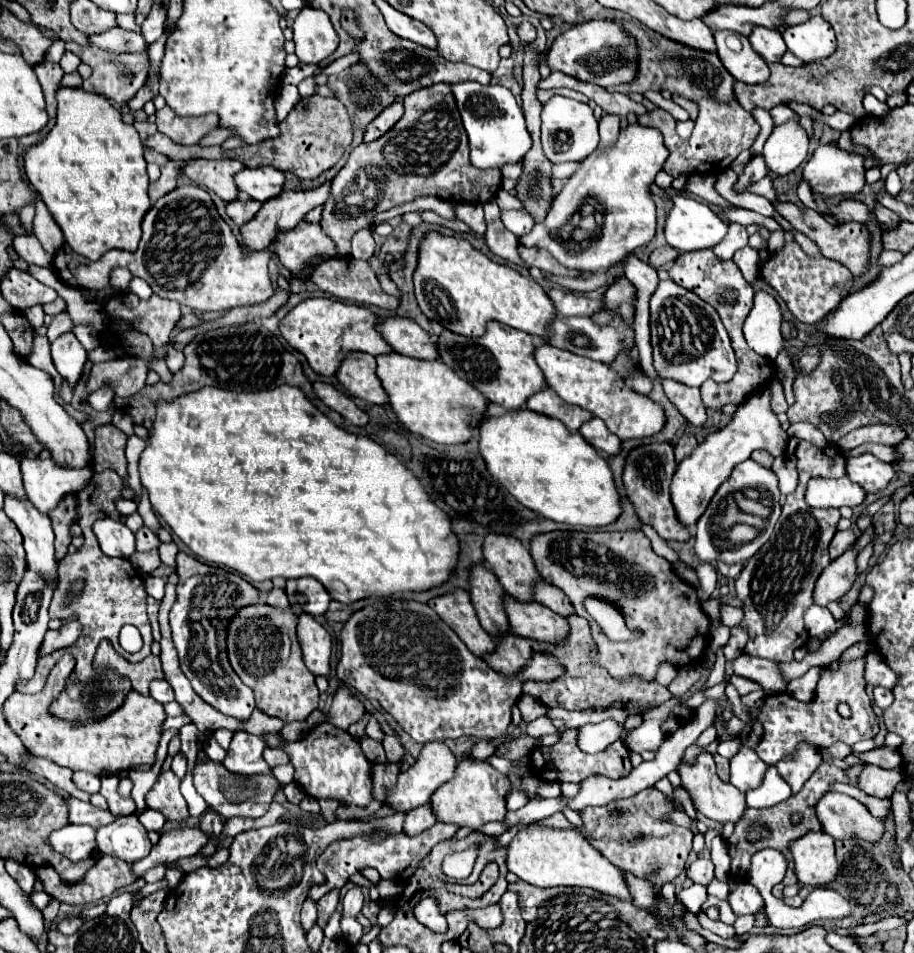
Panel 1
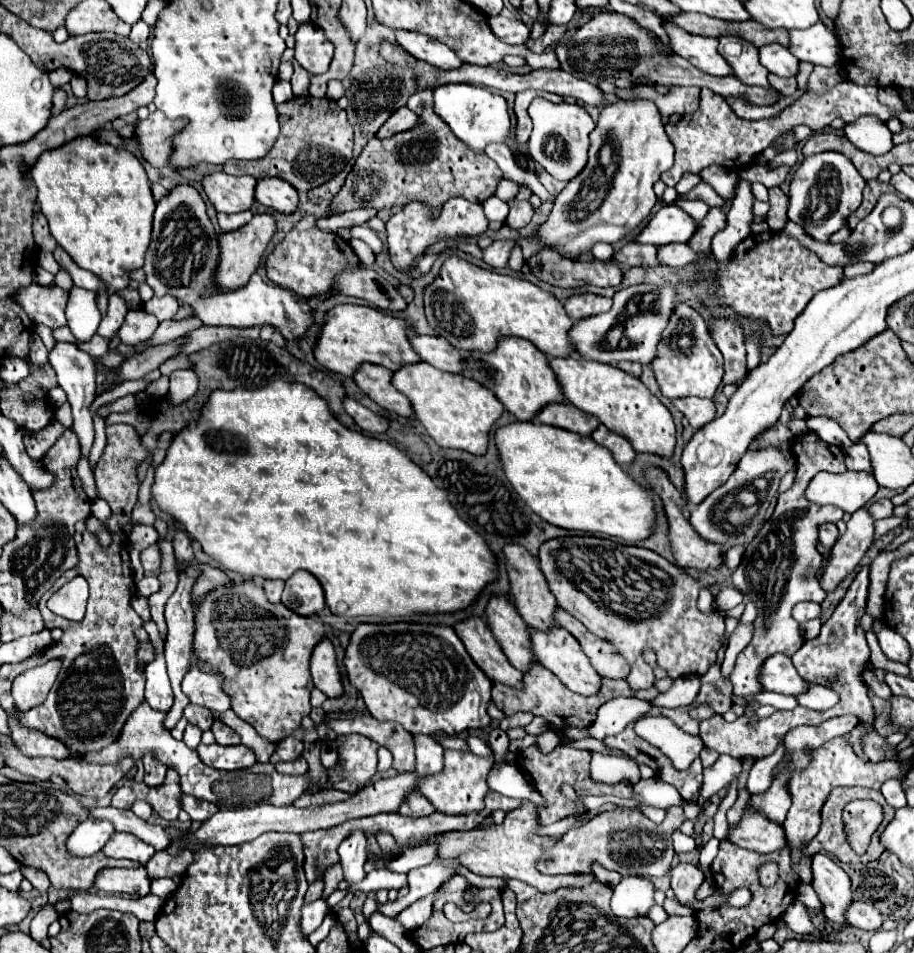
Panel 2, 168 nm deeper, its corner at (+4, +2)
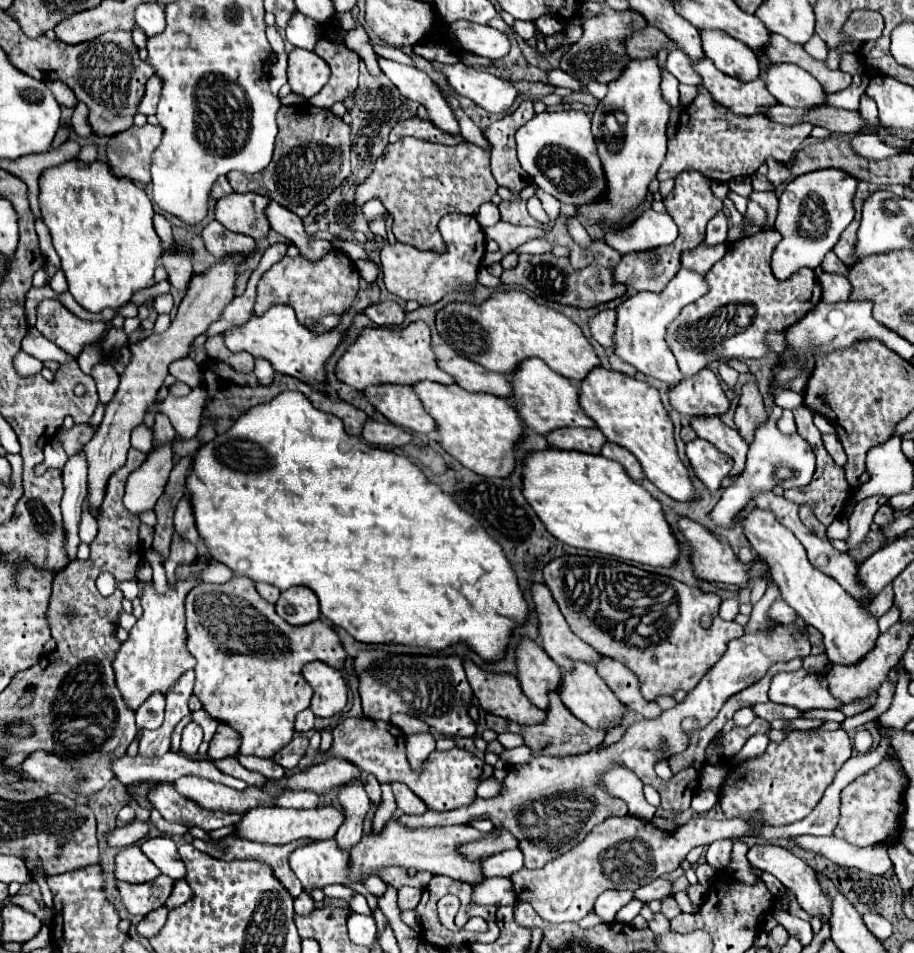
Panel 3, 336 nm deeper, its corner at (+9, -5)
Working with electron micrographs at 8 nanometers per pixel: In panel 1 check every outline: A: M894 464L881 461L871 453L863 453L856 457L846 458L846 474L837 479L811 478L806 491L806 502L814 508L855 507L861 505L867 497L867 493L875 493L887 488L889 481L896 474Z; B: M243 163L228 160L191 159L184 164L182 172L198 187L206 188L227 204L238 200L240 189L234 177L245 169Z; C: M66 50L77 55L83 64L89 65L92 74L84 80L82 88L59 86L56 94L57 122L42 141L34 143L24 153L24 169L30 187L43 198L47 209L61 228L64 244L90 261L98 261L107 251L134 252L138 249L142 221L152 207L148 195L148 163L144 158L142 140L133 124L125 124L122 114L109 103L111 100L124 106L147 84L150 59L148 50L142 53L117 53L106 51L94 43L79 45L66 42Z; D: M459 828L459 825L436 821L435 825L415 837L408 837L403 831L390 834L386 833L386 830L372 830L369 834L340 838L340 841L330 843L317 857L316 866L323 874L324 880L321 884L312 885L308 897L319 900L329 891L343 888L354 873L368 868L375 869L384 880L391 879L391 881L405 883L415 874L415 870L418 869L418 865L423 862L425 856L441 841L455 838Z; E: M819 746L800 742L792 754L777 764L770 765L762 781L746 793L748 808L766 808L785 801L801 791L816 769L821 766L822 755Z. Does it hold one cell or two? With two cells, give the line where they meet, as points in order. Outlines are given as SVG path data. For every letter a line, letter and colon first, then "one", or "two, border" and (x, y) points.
A: two, border (845, 474), (856, 483), (867, 492)
B: one
C: two, border (81, 88), (85, 91), (100, 93), (108, 100)
D: one
E: two, border (774, 766), (778, 774), (790, 786), (792, 794)

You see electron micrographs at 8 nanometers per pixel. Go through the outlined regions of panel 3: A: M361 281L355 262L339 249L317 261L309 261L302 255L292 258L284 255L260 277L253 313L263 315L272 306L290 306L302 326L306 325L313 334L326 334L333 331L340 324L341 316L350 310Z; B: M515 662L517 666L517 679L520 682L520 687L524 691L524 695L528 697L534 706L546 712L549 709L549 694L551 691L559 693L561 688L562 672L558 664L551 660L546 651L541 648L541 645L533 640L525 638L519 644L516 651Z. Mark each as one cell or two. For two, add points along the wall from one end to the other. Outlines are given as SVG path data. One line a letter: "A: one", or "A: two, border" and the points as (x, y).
A: one
B: one

